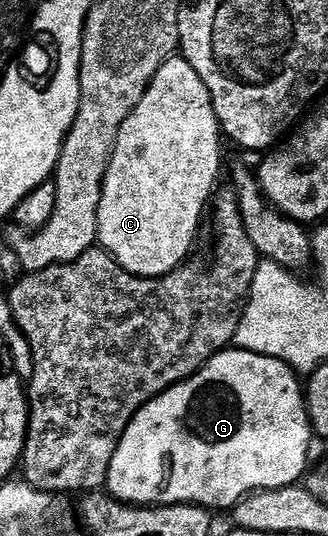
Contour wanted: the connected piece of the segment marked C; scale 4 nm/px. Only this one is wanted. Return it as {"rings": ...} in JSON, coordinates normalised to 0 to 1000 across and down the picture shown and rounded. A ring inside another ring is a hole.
{"rings":[[[555,103],[512,106],[354,254],[311,341],[311,371],[299,379],[293,440],[302,463],[412,517],[503,517],[564,493],[598,450],[610,410],[619,405],[625,410],[628,392],[662,351],[671,263],[671,224],[659,220],[628,155],[604,147],[604,132],[591,132]]]}

